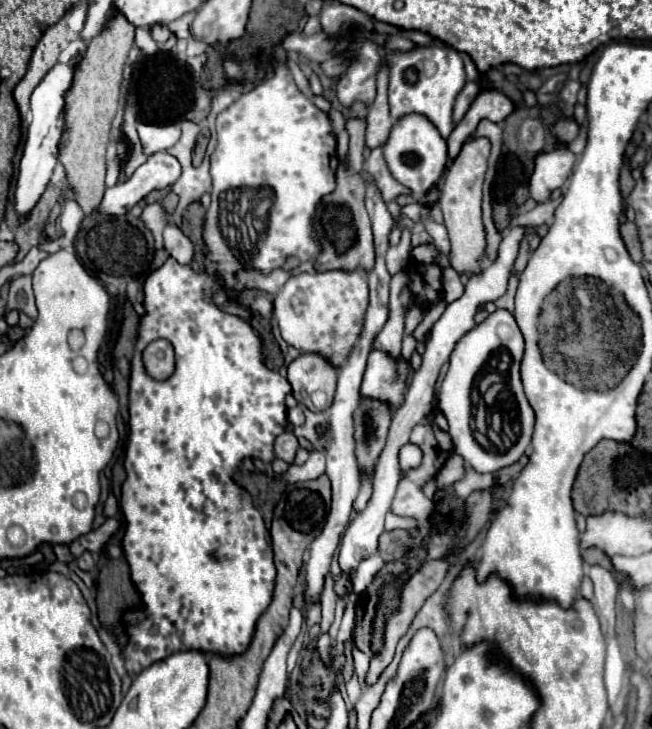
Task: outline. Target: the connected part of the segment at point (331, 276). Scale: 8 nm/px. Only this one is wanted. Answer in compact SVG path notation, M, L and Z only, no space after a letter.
M328 271L292 275L274 299L273 315L282 339L300 353L316 353L340 369L360 339L368 309L368 271Z

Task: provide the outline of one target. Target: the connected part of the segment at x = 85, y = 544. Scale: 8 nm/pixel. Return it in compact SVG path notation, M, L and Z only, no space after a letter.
M116 517L106 519L102 527L94 529L94 531L90 531L88 535L82 535L82 537L78 537L76 541L70 543L70 551L72 551L72 555L74 555L74 557L80 557L84 551L98 553L118 529L120 529L120 521L118 521Z

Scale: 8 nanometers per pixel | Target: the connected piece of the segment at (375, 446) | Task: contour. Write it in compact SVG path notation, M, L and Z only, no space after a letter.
M364 397L360 399L360 405L354 413L356 459L360 471L370 479L386 445L392 415L394 413L388 413L388 405L380 405L380 401L364 401Z

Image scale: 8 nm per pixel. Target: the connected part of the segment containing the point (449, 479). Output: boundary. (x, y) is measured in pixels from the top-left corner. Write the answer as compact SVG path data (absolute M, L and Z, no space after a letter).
M452 453L450 459L444 463L444 467L438 471L434 481L438 489L446 489L462 479L464 479L464 459L458 453Z

